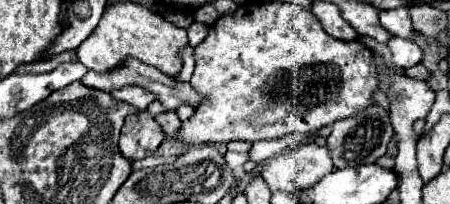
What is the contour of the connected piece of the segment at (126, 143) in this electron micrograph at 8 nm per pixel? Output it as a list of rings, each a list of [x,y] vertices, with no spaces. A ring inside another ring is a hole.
[[[140,110],[124,120],[120,152],[128,154],[128,158],[132,160],[138,160],[144,156],[152,156],[152,152],[160,146],[162,140],[164,132],[158,122],[148,114],[148,110]]]

